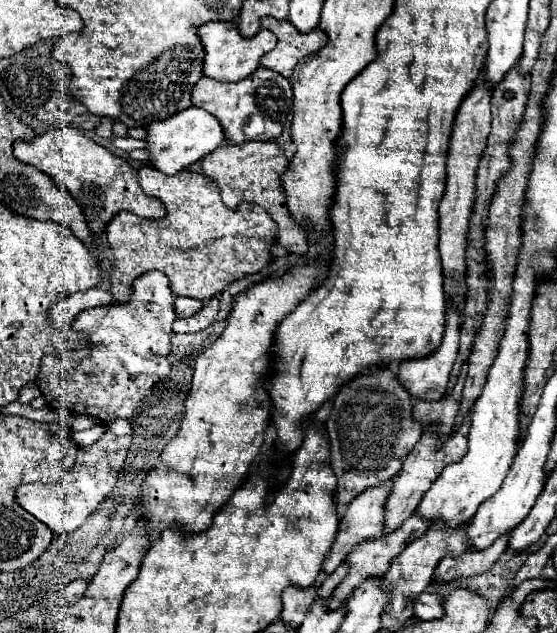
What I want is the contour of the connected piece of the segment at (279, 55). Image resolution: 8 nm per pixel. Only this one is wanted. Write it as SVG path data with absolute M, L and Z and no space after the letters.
M264 17L262 27L270 29L278 37L278 45L268 51L260 65L268 67L272 71L282 73L284 77L292 77L294 65L306 57L318 51L328 43L328 37L324 31L310 31L310 33L300 33L294 29L290 21L278 21L274 17Z

